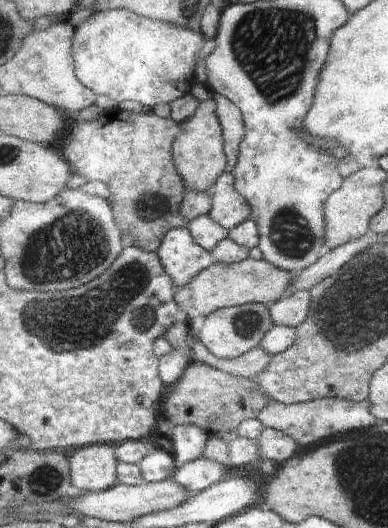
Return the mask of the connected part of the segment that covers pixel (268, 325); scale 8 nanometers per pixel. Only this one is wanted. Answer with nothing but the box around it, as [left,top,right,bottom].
[199,303,276,359]

